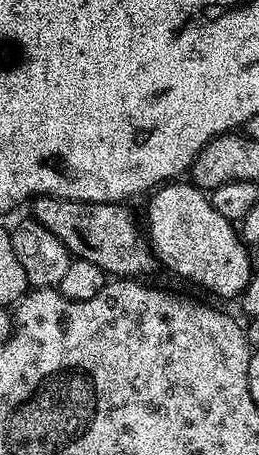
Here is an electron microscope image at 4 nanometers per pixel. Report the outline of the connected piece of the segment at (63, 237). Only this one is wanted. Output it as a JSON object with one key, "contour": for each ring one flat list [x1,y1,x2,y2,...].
{"contour":[[35,196,32,219,42,224,76,259,94,263,113,278,145,278,155,265,149,241,137,233,137,224,124,203,92,204,58,196]]}

